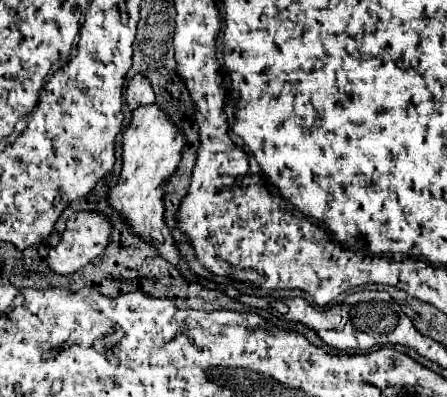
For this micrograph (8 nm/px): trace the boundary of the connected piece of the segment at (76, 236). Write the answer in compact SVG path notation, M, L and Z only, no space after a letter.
M78 211L70 215L66 221L66 229L60 237L60 243L48 251L48 267L58 273L58 275L70 275L78 269L82 269L86 263L96 259L108 245L108 235L110 235L110 225L108 219L102 213L88 213L88 211Z

